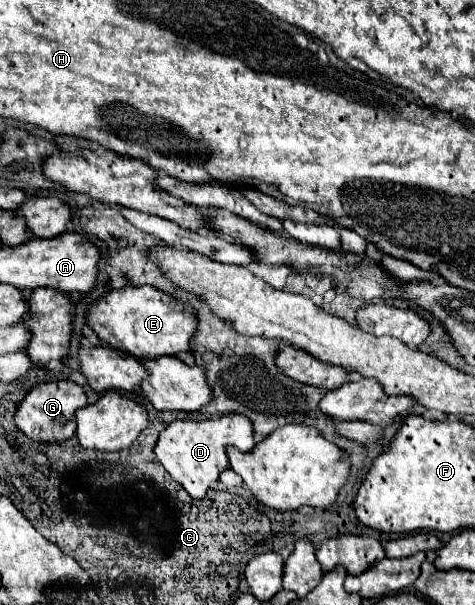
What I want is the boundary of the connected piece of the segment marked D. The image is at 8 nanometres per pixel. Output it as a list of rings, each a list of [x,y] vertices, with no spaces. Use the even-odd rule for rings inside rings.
[[[229,414],[223,418],[205,418],[205,420],[175,420],[171,422],[157,440],[155,454],[161,466],[177,480],[193,498],[205,498],[213,482],[219,480],[219,474],[229,468],[227,446],[233,444],[239,450],[253,450],[253,424],[247,416]]]

